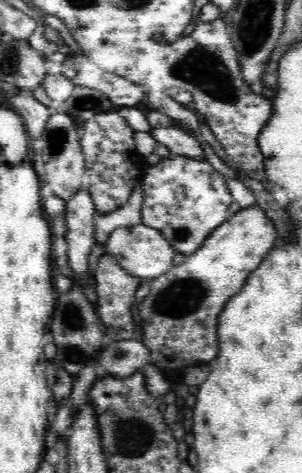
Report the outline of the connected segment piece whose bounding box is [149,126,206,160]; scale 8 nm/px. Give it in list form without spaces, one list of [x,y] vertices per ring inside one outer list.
[[[160,127],[153,128],[149,133],[160,144],[167,146],[174,154],[205,160],[206,154],[196,138],[180,128]]]

